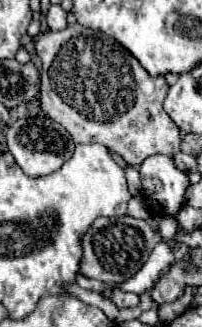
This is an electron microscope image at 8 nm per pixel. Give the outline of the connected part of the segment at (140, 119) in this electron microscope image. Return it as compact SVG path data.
M73 24L65 30L37 36L35 50L41 58L41 108L51 120L59 122L71 134L75 144L103 144L131 166L141 164L151 154L173 156L179 152L179 128L163 110L163 100L169 90L165 78L149 76L133 54L129 54L115 38L81 24Z

